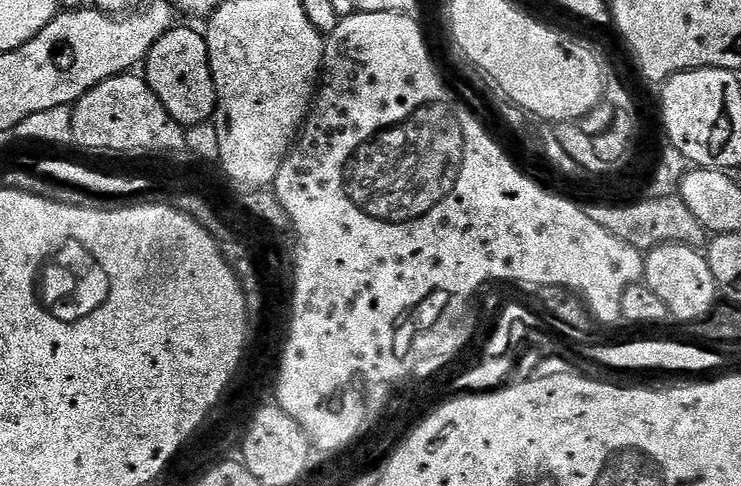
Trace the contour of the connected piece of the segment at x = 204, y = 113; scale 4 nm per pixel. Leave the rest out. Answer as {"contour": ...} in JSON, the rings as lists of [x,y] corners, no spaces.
{"contour":[[[174,26],[149,50],[146,79],[153,94],[181,126],[207,121],[216,111],[216,87],[212,81],[208,42],[203,31]]]}

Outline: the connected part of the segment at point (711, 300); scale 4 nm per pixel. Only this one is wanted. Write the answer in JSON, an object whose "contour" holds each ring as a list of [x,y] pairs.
{"contour":[[[663,244],[657,248],[647,249],[642,280],[650,290],[654,290],[654,294],[658,294],[658,299],[662,301],[662,306],[666,306],[673,321],[703,320],[717,307],[718,289],[714,282],[714,274],[710,274],[707,255],[690,246]]]}

